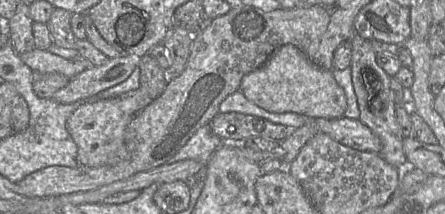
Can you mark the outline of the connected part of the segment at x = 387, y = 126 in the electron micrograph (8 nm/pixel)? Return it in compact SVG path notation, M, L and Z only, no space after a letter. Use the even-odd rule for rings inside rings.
M356 32L351 39L352 45L351 73L352 83L359 107L359 120L367 126L382 143L380 156L391 166L398 168L407 161L403 151L403 136L396 120L397 105L390 88L391 77L377 64L377 53L370 41L363 39Z

